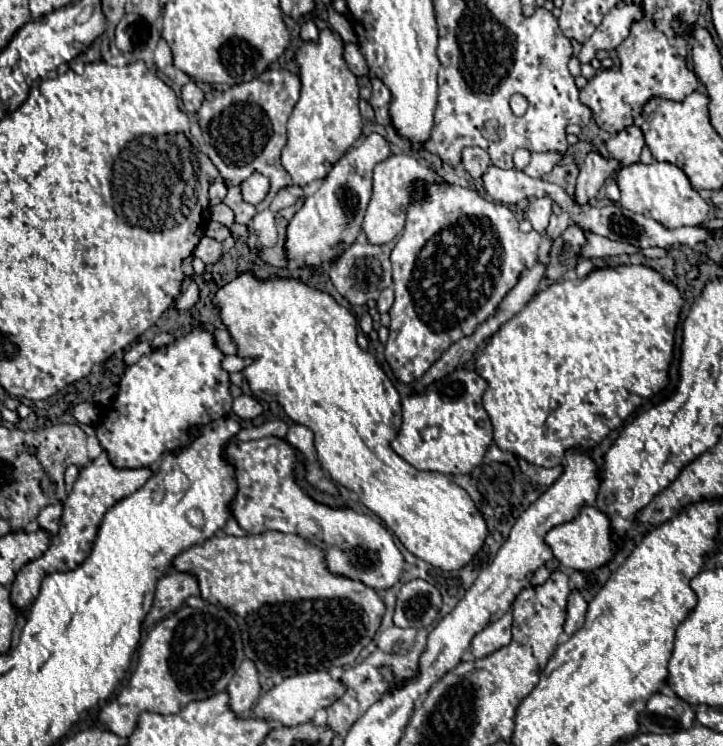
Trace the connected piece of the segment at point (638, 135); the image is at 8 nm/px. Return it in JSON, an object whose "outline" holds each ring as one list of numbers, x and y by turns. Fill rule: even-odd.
{"outline":[[630,126,606,142,610,158,618,160,622,168,636,164,640,160,642,148,644,148,644,136,638,126]]}

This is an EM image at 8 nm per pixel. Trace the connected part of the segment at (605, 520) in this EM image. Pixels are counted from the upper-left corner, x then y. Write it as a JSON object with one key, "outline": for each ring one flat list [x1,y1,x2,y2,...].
{"outline":[[584,506,572,522,552,528,546,534,546,542,562,566,572,568,576,572,594,572,594,570,602,568,604,564,608,564,612,560,616,548,620,546,612,540,612,532,614,530,612,530,610,518,604,512,600,512,592,506]]}

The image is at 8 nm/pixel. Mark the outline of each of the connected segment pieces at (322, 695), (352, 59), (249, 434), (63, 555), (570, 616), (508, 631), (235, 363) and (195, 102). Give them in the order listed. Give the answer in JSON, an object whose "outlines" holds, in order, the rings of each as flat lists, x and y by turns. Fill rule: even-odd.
{"outlines":[[[306,672,306,674,290,676,282,684,278,684,278,686,270,688,268,692,264,692,258,698,258,702,254,704,252,712,258,718,264,718,264,720,276,720,284,726,298,726,298,724,310,722,312,716,320,708,328,708,338,698,342,698,344,692,346,692,346,686,342,684,342,680,332,678,328,672]],[[346,44,344,58,356,76,368,76,368,64,366,64,366,58,362,56,358,44]],[[282,420,268,421,260,426,254,428,242,428,231,441,240,440,256,440,263,437,275,436,280,439,285,439,288,432,288,425]],[[102,452,86,468,82,468,78,480,72,486,72,492,70,492,68,500,64,502,64,514,62,514,60,532,52,538,48,550,38,560,32,560,30,564,24,564,20,568,16,580,14,580,14,586,12,586,12,602,14,602,14,606,18,606,18,608,28,606,38,596,42,578,46,574,74,570,78,564,82,564,86,560,86,556,90,554,92,542,96,538,98,526,100,526,106,510,112,508,122,498,134,494,138,488,142,488,150,476,152,476,152,472,148,468,138,468,138,470,118,470,118,468,114,468,110,464,106,452]],[[572,590,568,596,568,608,566,608,566,624,564,624,564,632,568,636,572,636,582,624,584,624,584,616,586,616,586,600,582,596,580,590]],[[506,612,500,620,492,622,482,632,478,632,472,640,472,654,476,658,484,658,484,656,496,652,498,648,504,648,506,644,510,644,510,640,512,640,512,622,514,622,512,612]],[[224,356,222,358,222,368,226,372,240,372,244,366,248,366,252,360,248,358,238,358,238,356]],[[188,82,182,88,182,102,188,112,198,112,198,108,202,106,202,100,204,100,204,92,194,82]]]}

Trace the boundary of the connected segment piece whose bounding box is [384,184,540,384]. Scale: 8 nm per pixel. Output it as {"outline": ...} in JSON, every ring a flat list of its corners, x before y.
{"outline":[[454,184,428,186,424,198,408,206,404,232,392,250,396,300,390,308,392,324,384,354,394,376,404,384,418,380,454,340,472,334,478,324,492,316,508,290,518,282,520,272,536,264,538,246,540,234,534,230,520,232,518,220,508,206,488,202,474,190]]}

